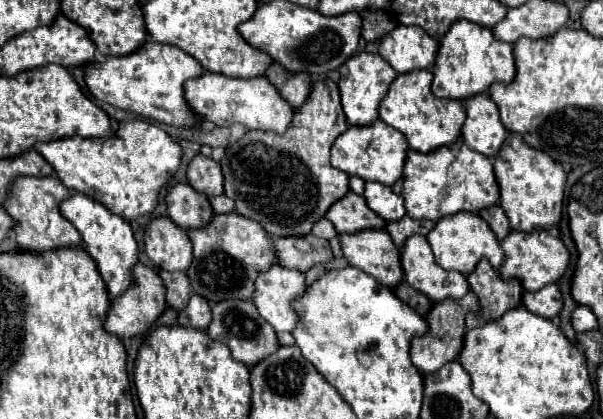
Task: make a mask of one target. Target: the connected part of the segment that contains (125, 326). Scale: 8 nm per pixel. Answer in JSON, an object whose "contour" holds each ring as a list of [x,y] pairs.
{"contour":[[[137,265],[135,267],[135,281],[137,281],[137,285],[133,289],[129,289],[123,297],[113,299],[111,313],[107,315],[107,331],[121,337],[121,339],[133,339],[137,335],[145,335],[153,327],[153,323],[163,315],[163,311],[167,309],[165,285],[155,269],[145,267],[145,265]]]}

